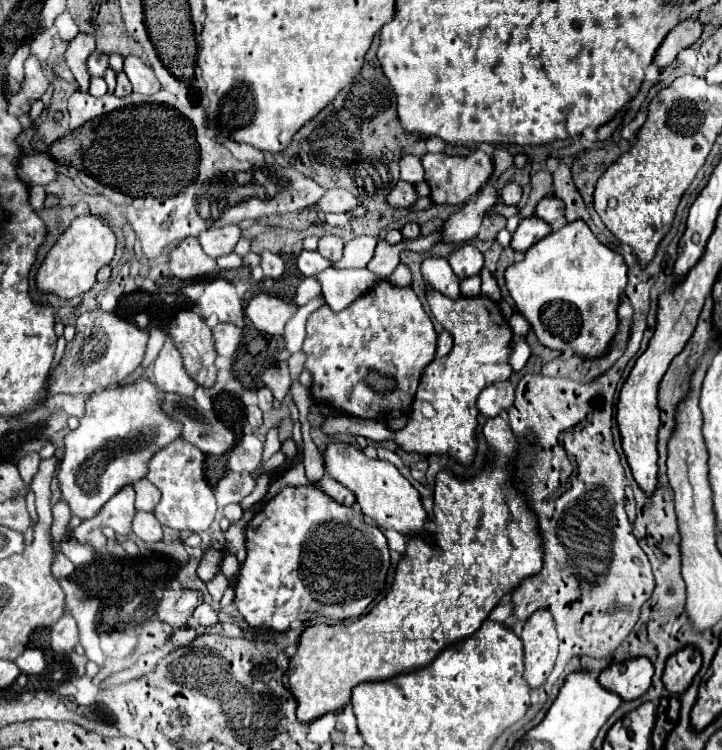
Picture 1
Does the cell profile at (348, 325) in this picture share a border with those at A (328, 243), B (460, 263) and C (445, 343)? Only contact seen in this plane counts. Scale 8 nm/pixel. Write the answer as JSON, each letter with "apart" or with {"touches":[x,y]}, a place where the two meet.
{"A":"apart","B":"apart","C":{"touches":[436,345]}}

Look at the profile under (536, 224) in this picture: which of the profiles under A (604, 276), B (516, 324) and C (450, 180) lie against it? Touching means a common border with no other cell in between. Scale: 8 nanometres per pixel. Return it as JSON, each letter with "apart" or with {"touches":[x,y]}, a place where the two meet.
{"A":{"touches":[537,241]},"B":"apart","C":"apart"}

